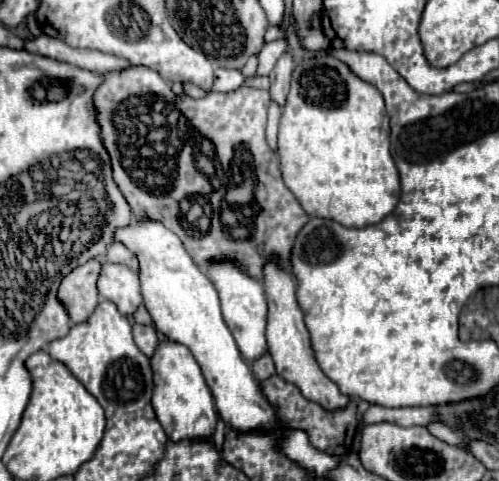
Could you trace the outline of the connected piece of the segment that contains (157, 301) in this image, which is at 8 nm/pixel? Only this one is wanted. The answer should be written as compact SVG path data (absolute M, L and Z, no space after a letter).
M147 217L127 225L125 229L117 229L113 239L137 255L141 295L155 327L167 339L191 349L193 357L201 365L201 373L213 393L215 405L221 411L221 419L237 431L275 429L275 409L263 397L259 381L253 377L249 365L241 359L235 339L223 321L217 291L203 269L193 263L181 245L181 239L173 231L165 229L161 221Z

